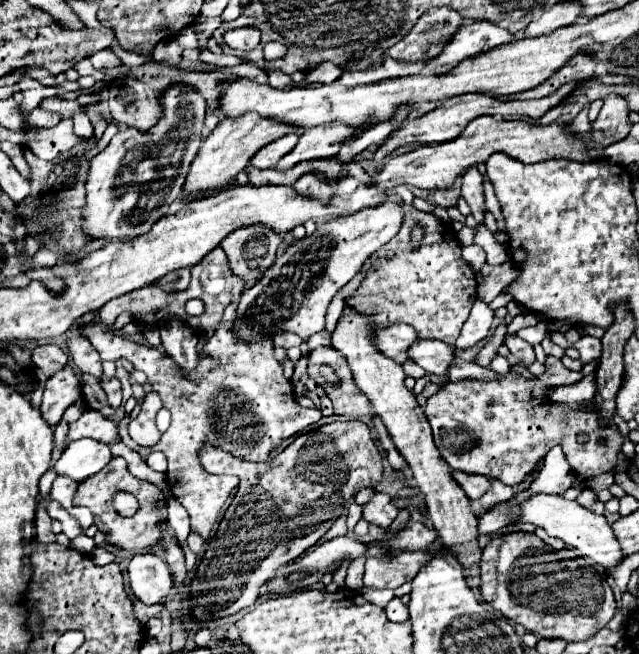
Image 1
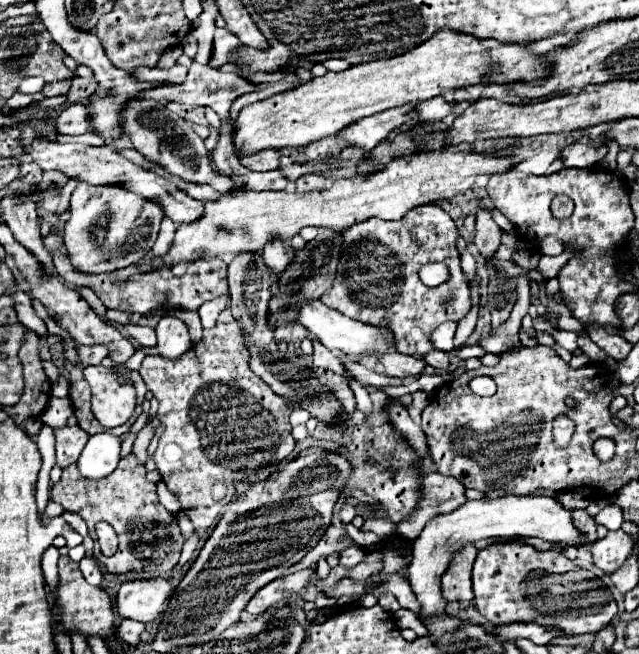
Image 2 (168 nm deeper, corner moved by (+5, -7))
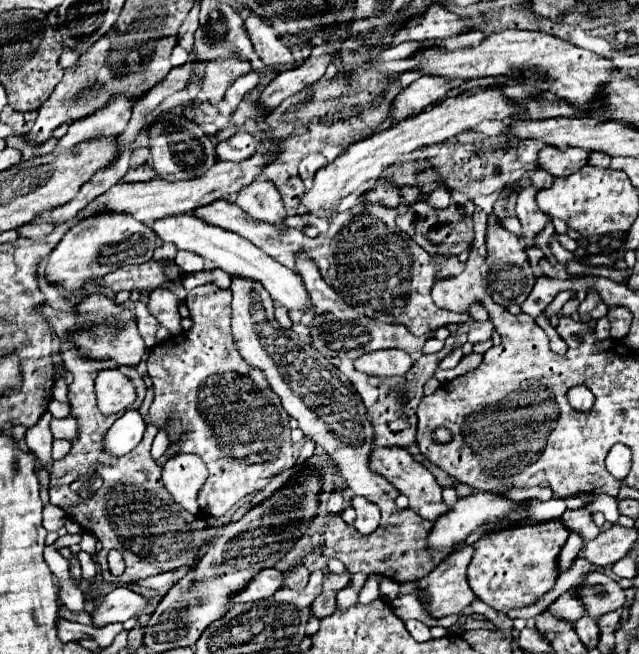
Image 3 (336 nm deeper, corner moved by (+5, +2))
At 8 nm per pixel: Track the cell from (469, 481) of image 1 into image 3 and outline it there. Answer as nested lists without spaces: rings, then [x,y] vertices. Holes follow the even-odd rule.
[[[372,446],[370,452],[370,470],[384,476],[392,486],[396,486],[404,496],[410,500],[410,508],[420,514],[422,518],[436,522],[438,516],[446,514],[450,508],[442,500],[442,486],[438,486],[436,478],[432,476],[430,470],[426,470],[420,462],[412,458],[412,454],[404,448],[390,448],[390,446]]]

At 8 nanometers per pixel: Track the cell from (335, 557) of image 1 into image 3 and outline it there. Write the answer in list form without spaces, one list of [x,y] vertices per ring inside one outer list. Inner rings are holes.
[[[266,568],[266,570],[258,572],[240,592],[236,592],[236,596],[232,596],[230,604],[240,604],[240,602],[252,602],[252,600],[268,598],[278,588],[282,588],[282,572],[278,572],[276,568]]]

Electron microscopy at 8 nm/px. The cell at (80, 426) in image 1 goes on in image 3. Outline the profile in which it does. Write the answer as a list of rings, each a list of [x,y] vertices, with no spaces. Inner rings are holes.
[[[68,416],[64,420],[52,418],[50,420],[50,432],[54,438],[64,438],[64,440],[74,440],[76,438],[76,420],[74,416]]]

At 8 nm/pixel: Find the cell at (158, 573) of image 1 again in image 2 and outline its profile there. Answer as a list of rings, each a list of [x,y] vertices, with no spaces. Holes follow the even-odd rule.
[[[162,577],[126,581],[116,595],[118,615],[124,619],[150,623],[166,609],[170,593],[172,585]]]

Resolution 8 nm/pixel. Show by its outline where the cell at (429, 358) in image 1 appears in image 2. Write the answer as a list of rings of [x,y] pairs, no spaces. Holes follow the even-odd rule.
[[[390,351],[384,357],[380,357],[380,363],[384,365],[386,373],[392,377],[416,377],[424,373],[426,361],[416,355],[402,355],[398,351]]]

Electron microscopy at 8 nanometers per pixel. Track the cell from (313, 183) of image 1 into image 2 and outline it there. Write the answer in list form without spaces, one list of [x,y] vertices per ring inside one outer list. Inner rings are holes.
[[[315,173],[304,175],[300,177],[294,185],[296,191],[312,191],[313,189],[322,189],[325,187],[326,178]]]

